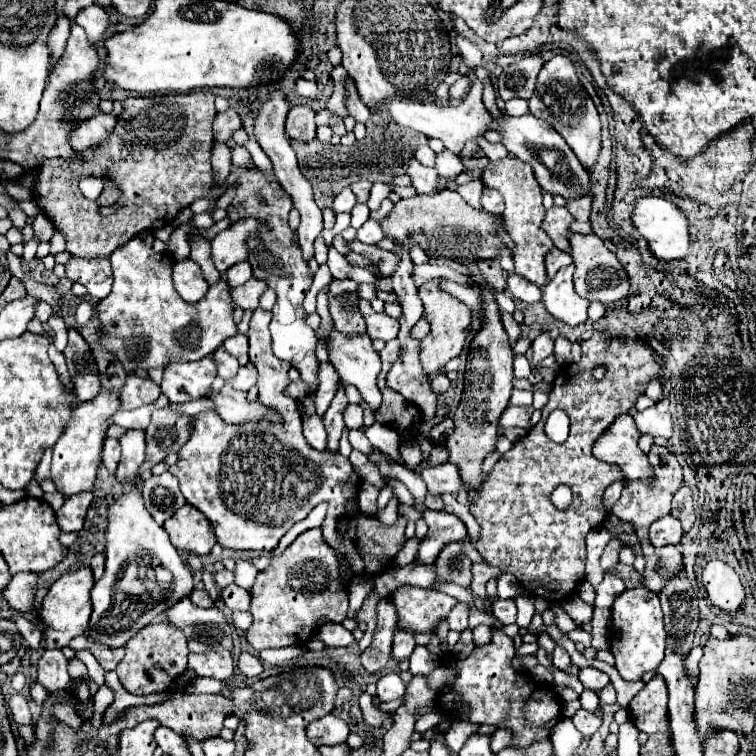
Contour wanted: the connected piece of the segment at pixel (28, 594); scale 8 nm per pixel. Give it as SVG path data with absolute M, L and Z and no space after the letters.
M19 572L13 576L11 584L3 590L3 596L5 600L19 612L25 612L25 614L35 614L35 608L33 608L33 600L35 600L35 592L39 588L37 584L37 574L29 574L29 572Z

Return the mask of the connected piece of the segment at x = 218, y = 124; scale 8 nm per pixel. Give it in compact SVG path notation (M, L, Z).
M233 108L219 112L213 120L213 134L215 134L215 140L219 142L227 142L237 128L241 128L241 118Z

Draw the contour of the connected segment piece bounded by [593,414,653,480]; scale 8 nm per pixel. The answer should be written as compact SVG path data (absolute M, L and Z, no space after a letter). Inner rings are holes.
M621 414L615 422L595 440L593 456L605 464L617 466L623 480L649 480L653 470L649 468L647 454L637 446L639 432L629 414Z

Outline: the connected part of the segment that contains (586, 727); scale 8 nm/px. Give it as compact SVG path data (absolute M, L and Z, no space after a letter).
M579 710L575 716L573 716L573 724L575 724L575 728L585 736L585 738L591 738L595 732L597 732L597 728L601 726L601 718L597 718L595 714L591 714L591 712L587 712L587 710Z

